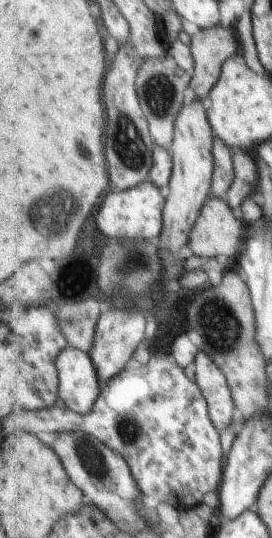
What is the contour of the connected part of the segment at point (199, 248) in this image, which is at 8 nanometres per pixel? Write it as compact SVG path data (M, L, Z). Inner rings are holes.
M212 196L192 231L188 247L203 261L219 256L236 259L240 235L246 229L248 223L236 218L226 201Z

